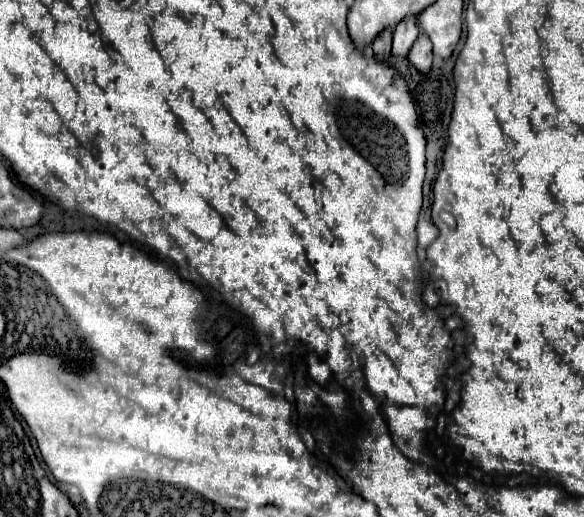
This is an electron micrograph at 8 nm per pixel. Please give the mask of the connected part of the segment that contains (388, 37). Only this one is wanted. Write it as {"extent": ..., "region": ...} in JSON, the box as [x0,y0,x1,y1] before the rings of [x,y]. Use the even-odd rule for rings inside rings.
{"extent":[372,29,394,59],"region":[[[384,29],[382,35],[378,35],[372,43],[372,51],[376,57],[388,59],[390,57],[390,47],[392,47],[392,31],[394,29]]]}

